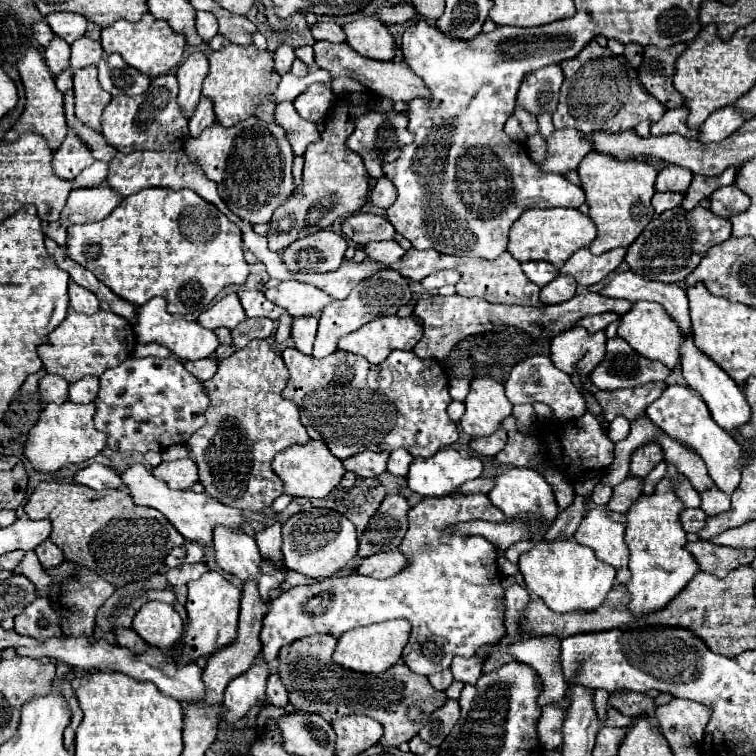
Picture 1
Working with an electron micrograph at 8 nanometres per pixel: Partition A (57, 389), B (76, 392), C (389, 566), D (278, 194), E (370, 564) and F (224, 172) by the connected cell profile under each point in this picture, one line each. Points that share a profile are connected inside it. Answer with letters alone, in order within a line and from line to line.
A
B
C E
D F

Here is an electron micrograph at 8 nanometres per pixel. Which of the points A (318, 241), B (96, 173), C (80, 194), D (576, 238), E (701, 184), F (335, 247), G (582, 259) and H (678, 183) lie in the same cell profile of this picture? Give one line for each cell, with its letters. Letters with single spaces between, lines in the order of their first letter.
A F
B
C
D
E
G
H

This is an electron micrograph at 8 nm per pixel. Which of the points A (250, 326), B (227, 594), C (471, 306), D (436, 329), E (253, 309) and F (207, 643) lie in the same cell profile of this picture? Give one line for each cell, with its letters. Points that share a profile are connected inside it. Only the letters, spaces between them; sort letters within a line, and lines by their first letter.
A
B F
C D
E

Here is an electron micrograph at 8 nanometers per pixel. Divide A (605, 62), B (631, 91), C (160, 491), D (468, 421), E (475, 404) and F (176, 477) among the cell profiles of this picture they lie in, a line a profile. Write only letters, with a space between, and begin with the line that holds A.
A B
C
D E
F

